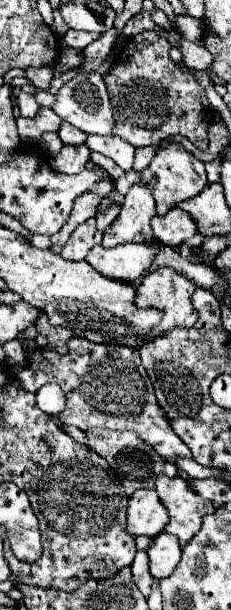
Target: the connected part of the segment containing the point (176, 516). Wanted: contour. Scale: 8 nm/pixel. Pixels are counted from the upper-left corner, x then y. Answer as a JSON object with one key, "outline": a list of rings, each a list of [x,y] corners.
{"outline":[[[158,476],[156,492],[170,514],[170,522],[166,524],[164,532],[178,536],[180,544],[186,546],[200,530],[202,518],[214,512],[212,502],[196,496],[196,492],[188,488],[188,480],[180,476]]]}

